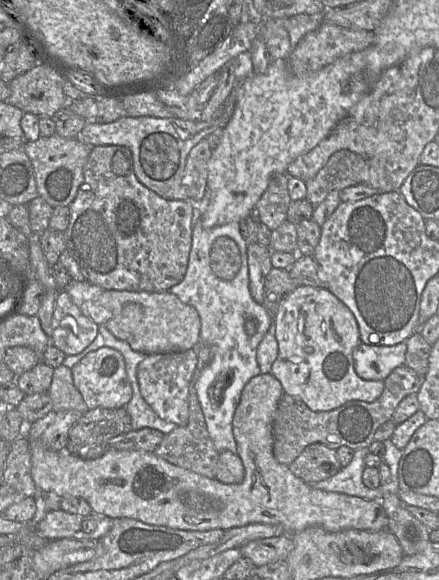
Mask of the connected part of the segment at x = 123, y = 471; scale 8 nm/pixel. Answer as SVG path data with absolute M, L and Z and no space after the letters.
M261 373L251 378L242 390L239 404L234 412L232 420L232 431L237 444L237 454L239 455L244 466L244 479L238 484L225 484L218 481L216 478L211 479L187 469L178 467L169 463L168 461L158 457L153 452L146 451L132 451L132 450L114 450L108 451L99 458L92 460L84 460L77 455L74 455L67 451L52 451L42 445L40 442L30 442L31 449L31 474L36 487L39 492L54 492L60 497L81 497L85 499L90 505L92 511L97 514L103 514L113 519L120 518L132 518L150 525L166 526L173 529L189 530L189 531L206 531L212 529L229 530L233 527L241 527L252 523L264 523L270 525L282 526L286 534L293 535L310 526L319 526L329 532L339 532L348 529L360 529L379 531L388 529L389 519L388 516L380 504L380 501L366 500L361 497L351 496L343 493L328 492L321 489L317 489L313 484L308 484L302 479L294 475L287 465L280 463L273 453L273 435L272 435L272 423L274 414L277 409L279 400L281 399L284 391L281 383L270 373Z

